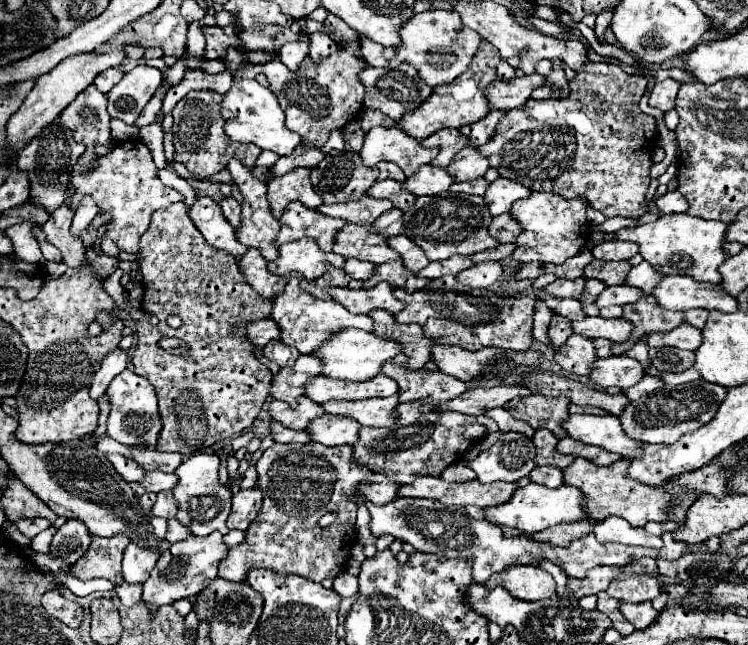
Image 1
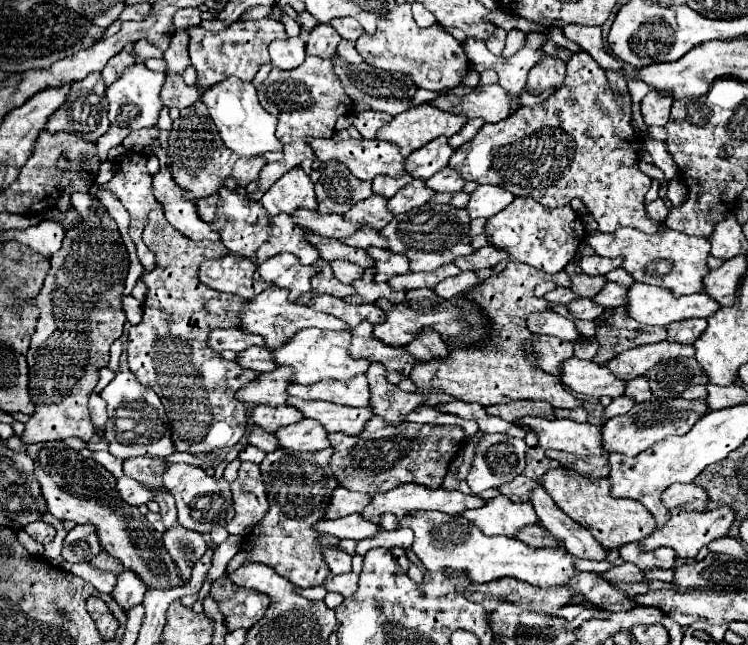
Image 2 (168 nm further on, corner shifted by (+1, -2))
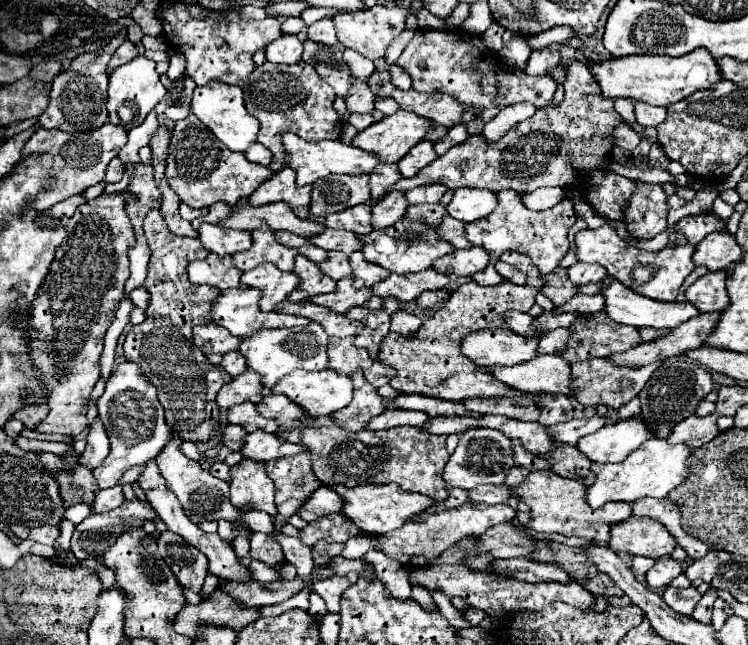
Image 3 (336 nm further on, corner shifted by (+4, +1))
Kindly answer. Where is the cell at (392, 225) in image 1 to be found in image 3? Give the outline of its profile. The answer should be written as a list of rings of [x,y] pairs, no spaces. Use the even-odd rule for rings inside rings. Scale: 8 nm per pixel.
[[[326,228],[322,234],[316,234],[310,238],[316,246],[324,250],[340,250],[344,254],[352,254],[354,250],[362,250],[362,240],[358,234],[350,234],[348,230],[330,230]]]

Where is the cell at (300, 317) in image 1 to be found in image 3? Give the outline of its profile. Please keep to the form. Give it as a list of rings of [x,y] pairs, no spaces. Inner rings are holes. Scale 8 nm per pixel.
[[[248,288],[248,290],[226,290],[214,302],[212,318],[218,326],[230,330],[232,336],[246,336],[254,330],[262,328],[292,328],[292,326],[306,326],[312,320],[282,312],[264,312],[260,310],[262,292]]]

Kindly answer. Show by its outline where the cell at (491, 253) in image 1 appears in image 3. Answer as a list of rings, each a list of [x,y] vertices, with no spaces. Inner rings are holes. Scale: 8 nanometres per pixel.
[[[474,246],[468,250],[456,250],[446,258],[438,258],[438,262],[434,262],[434,268],[438,272],[448,272],[456,276],[472,276],[484,270],[488,264],[490,264],[490,256],[486,254],[486,250]]]

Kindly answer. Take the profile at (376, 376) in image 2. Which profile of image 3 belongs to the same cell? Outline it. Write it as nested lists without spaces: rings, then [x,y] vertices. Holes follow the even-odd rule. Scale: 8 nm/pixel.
[[[356,370],[352,374],[352,382],[354,382],[352,402],[346,408],[334,412],[332,418],[336,418],[338,424],[344,426],[346,430],[358,432],[366,428],[366,422],[370,422],[370,418],[382,414],[386,410],[386,404],[378,390],[370,386],[366,378],[362,378],[362,370]]]

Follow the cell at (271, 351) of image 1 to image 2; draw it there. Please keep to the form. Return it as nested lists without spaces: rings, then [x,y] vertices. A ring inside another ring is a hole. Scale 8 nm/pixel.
[[[249,347],[241,353],[237,353],[235,359],[243,369],[251,369],[255,373],[265,373],[265,371],[273,371],[275,365],[273,361],[269,361],[269,349],[265,347]]]

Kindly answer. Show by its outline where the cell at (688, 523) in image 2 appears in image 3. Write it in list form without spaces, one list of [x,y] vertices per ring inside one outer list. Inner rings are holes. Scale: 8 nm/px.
[[[632,516],[626,522],[618,522],[616,526],[612,526],[608,546],[614,552],[662,558],[672,554],[678,542],[660,522],[654,522],[652,518]]]

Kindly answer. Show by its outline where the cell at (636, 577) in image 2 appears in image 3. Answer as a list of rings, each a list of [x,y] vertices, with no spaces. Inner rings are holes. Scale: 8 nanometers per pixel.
[[[636,556],[634,558],[634,564],[632,564],[632,572],[634,572],[634,576],[644,576],[652,566],[654,566],[654,560],[652,558]]]

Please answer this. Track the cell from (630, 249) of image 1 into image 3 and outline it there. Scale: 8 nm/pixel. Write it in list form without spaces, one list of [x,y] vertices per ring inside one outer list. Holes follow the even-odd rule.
[[[576,262],[574,266],[568,268],[568,276],[574,284],[588,284],[588,282],[598,282],[602,278],[606,278],[606,268],[598,266],[598,264],[584,264],[584,262]]]

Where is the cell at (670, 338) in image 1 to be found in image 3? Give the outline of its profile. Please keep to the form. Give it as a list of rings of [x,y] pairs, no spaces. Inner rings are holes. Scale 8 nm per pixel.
[[[594,358],[594,360],[586,360],[586,362],[574,362],[572,364],[572,394],[588,408],[596,408],[598,404],[606,404],[610,408],[620,408],[622,404],[626,404],[630,398],[638,396],[640,390],[644,388],[644,384],[648,382],[648,378],[652,376],[652,372],[660,366],[662,362],[652,362],[648,366],[642,366],[638,370],[628,370],[628,366],[614,366],[614,362],[610,362],[610,358]]]

